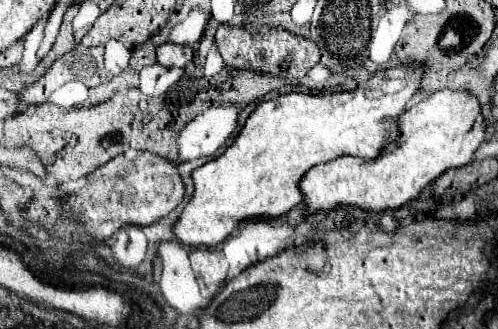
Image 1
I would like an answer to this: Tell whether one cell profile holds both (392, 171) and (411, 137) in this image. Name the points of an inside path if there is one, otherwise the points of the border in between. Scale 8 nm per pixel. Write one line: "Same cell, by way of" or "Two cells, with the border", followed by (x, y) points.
Same cell, by way of (411, 160)

